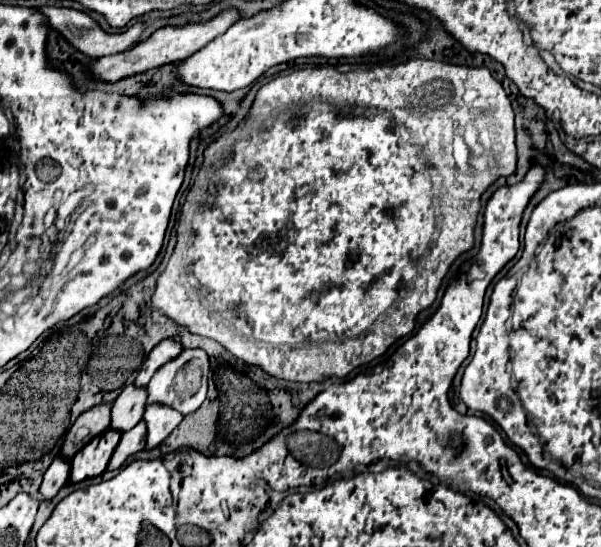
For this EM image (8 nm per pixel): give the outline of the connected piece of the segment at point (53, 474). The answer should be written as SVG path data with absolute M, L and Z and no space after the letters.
M57 455L51 463L51 467L45 471L45 479L41 483L41 499L51 499L57 495L57 491L69 481L69 467L71 463L67 459L61 459L61 455Z

